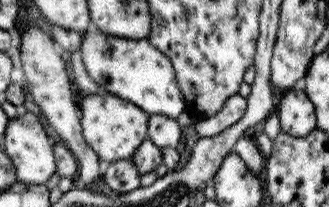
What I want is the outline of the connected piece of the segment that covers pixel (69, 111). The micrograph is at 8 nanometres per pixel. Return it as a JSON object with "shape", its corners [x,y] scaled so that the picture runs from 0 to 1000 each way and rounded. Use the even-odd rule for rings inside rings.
{"shape":[[[91,130],[73,159],[64,155],[55,275],[73,382],[79,382],[79,435],[97,464],[109,507],[122,522],[125,575],[140,575],[164,643],[201,691],[201,710],[219,734],[237,787],[237,845],[222,855],[228,903],[255,913],[274,903],[274,884],[298,874],[313,792],[301,758],[267,710],[246,647],[246,546],[237,536],[237,469],[216,454],[219,401],[201,362],[201,324],[182,271],[182,242],[161,188],[131,159],[116,130]]]}

